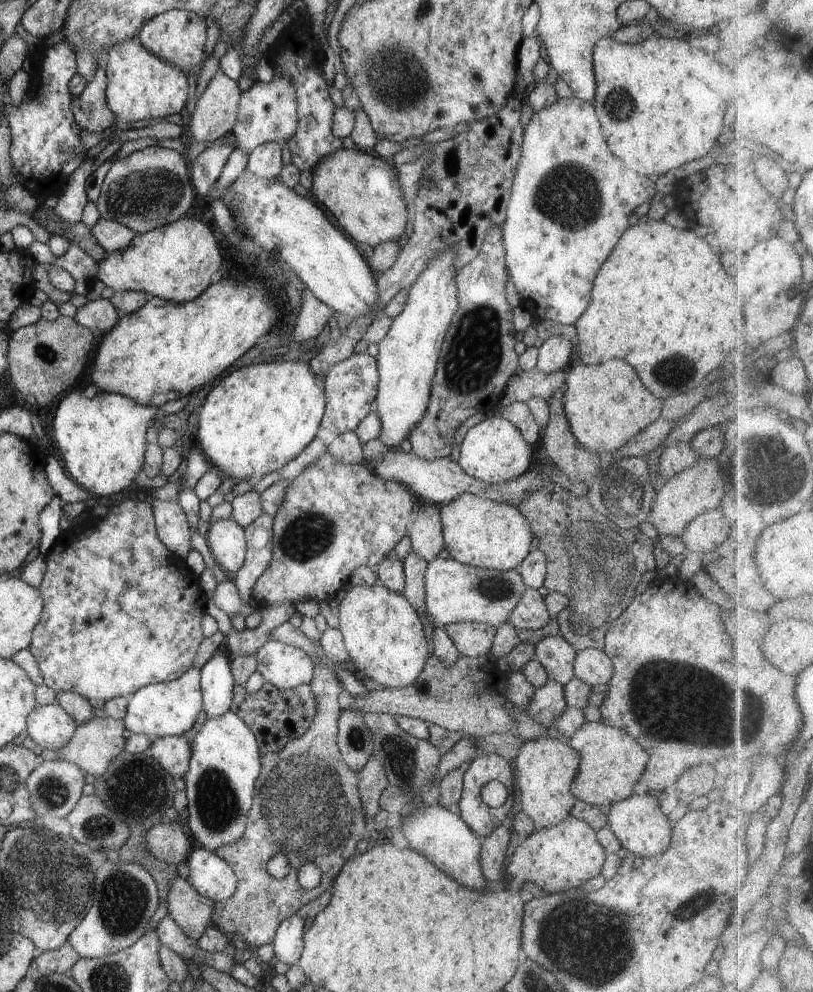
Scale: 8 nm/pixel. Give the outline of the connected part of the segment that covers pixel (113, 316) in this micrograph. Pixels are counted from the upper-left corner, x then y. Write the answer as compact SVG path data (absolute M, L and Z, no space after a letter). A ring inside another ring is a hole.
M109 299L88 301L84 306L77 308L74 320L89 328L96 334L110 330L120 318L118 311Z

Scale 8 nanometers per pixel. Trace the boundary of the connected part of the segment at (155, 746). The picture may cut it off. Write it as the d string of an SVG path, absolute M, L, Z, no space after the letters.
M183 735L156 739L149 746L150 756L174 778L184 778L189 769L191 745Z

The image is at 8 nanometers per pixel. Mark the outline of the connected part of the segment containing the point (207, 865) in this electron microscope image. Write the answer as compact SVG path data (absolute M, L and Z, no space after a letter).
M196 848L190 852L186 861L189 870L187 881L198 894L213 901L223 901L236 892L236 873L214 851Z

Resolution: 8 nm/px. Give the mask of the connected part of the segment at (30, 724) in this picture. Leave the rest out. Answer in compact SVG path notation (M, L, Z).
M58 703L39 705L27 718L27 732L43 750L65 747L76 727L75 720Z

